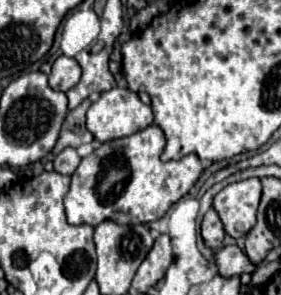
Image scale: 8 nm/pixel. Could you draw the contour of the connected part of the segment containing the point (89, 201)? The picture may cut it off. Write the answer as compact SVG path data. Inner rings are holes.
M152 124L132 136L104 142L90 156L82 158L80 166L72 174L70 192L64 198L68 222L70 224L90 224L90 226L98 226L104 220L114 220L118 224L134 224L134 222L146 224L146 222L154 222L154 220L162 218L172 204L176 204L182 196L188 194L188 190L198 182L198 178L202 174L202 164L196 154L184 156L180 162L162 162L160 154L164 150L164 144L166 144L166 138L164 138L162 128Z

